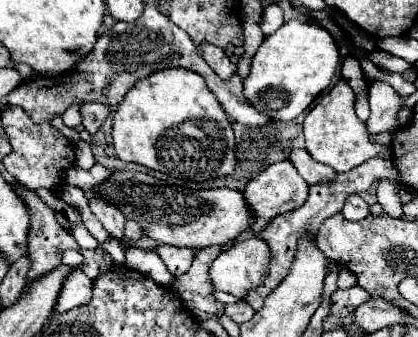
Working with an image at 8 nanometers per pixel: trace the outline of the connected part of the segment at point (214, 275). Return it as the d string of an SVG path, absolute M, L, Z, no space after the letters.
M248 237L226 247L210 267L210 279L218 291L246 297L250 289L262 285L268 275L270 247L260 237Z

